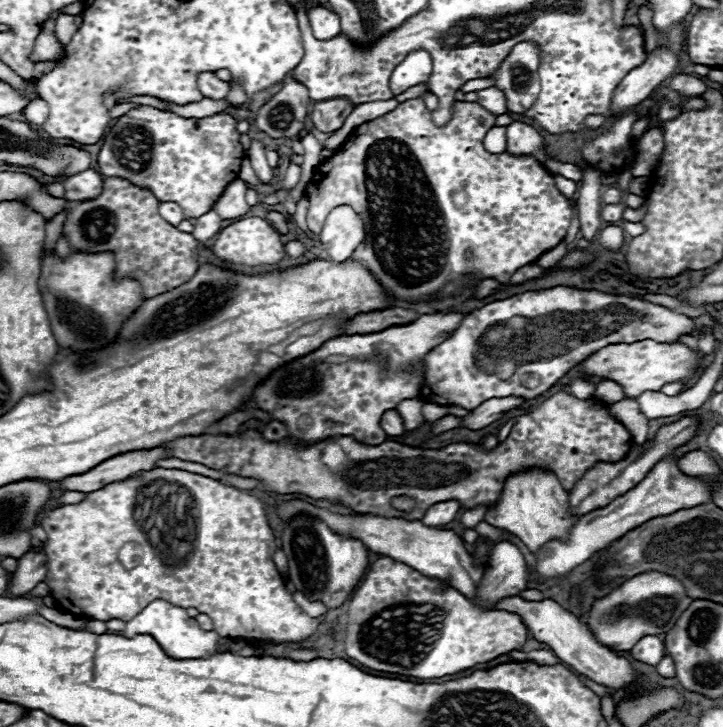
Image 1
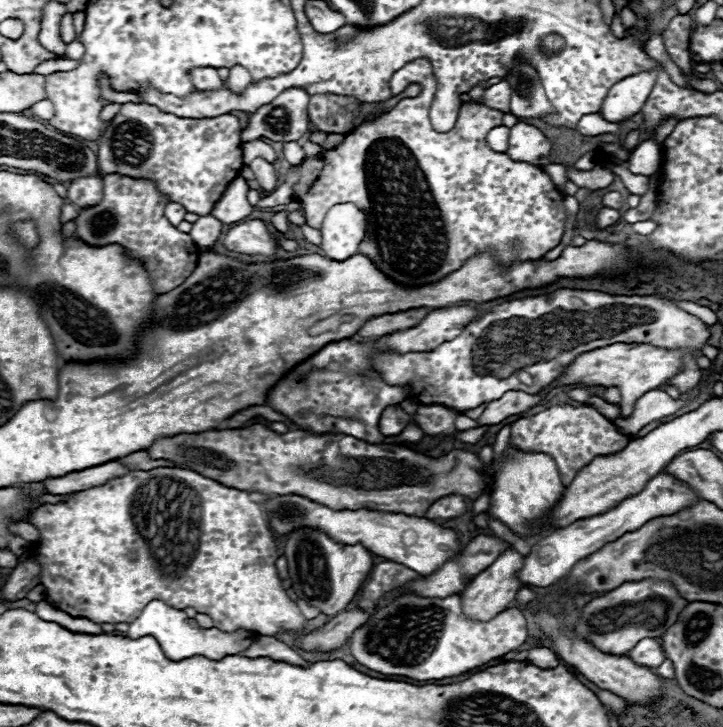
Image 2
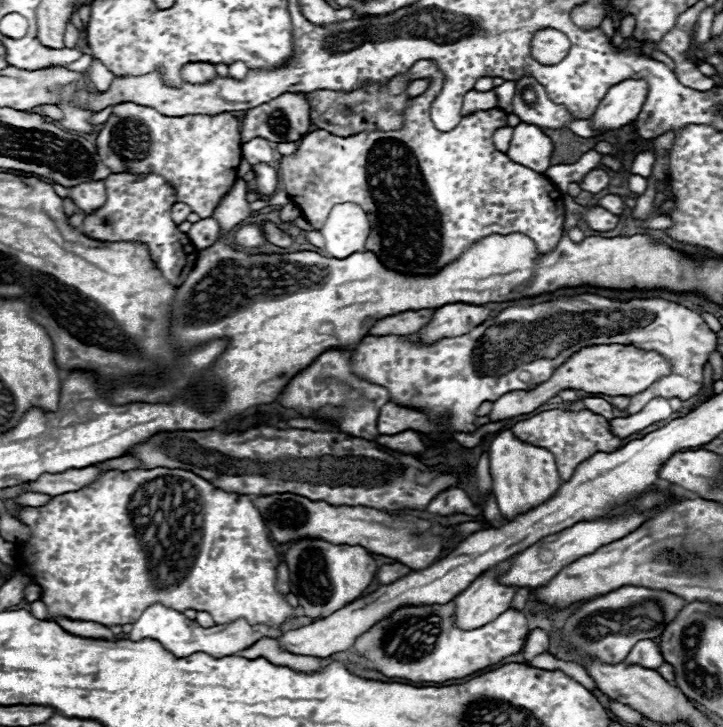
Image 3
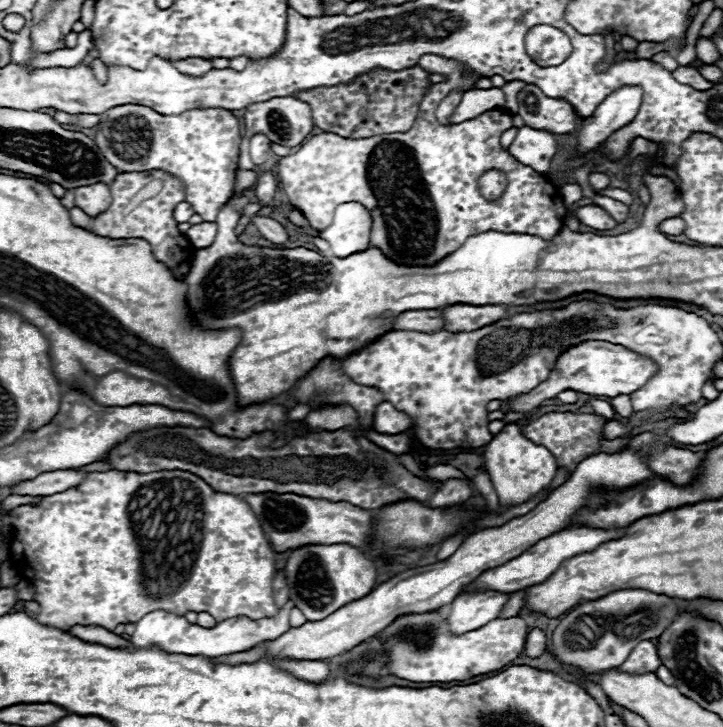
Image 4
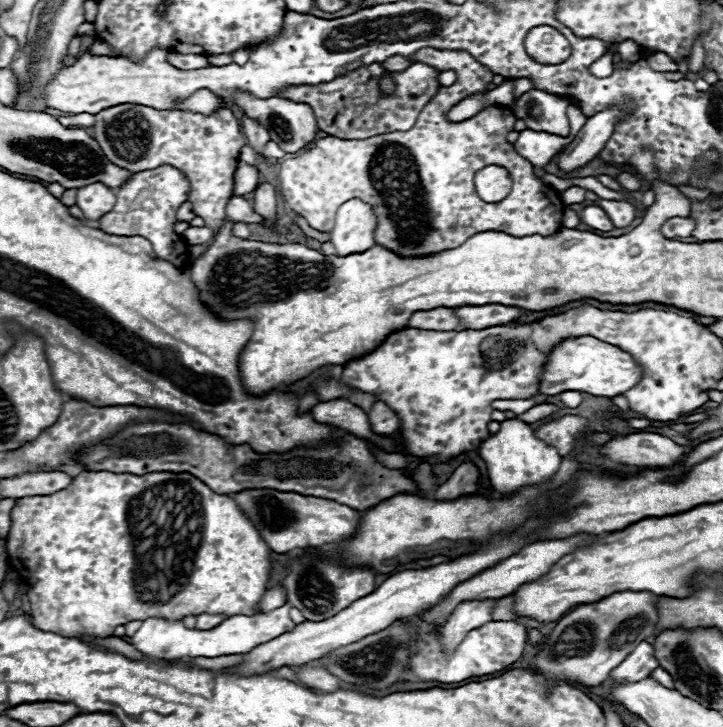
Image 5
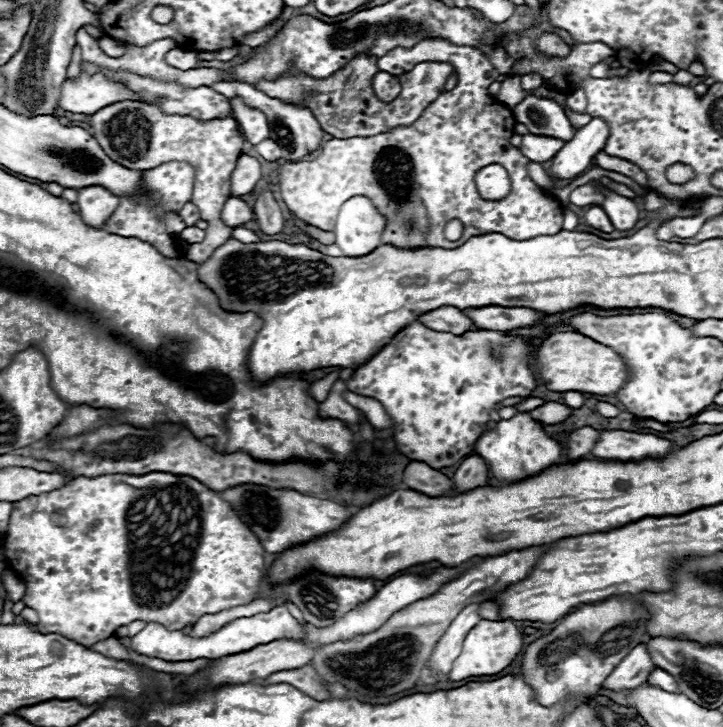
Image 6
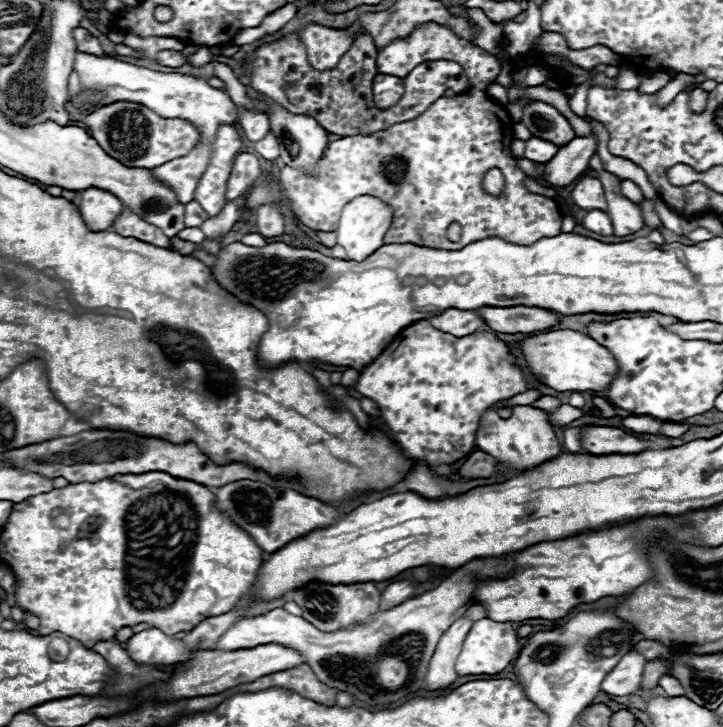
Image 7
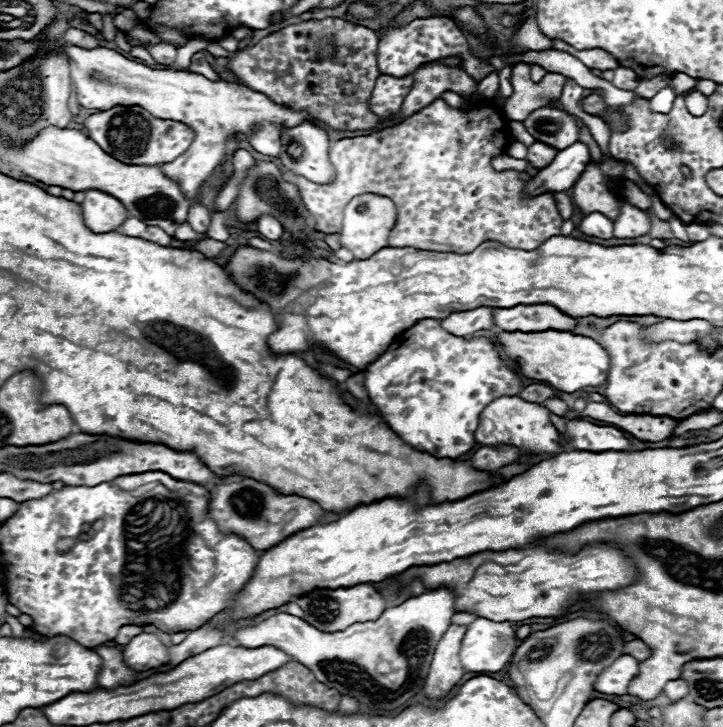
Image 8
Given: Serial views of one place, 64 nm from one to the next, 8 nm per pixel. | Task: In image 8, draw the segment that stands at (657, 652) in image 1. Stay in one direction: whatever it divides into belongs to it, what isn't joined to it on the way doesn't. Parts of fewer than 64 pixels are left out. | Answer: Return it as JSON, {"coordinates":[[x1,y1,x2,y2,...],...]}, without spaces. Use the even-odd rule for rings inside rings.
{"coordinates":[[624,654,620,656,612,666,608,666,596,680,596,690,602,694,616,694,616,696,624,696,628,692,628,686,632,682,632,678,636,678,638,674,638,660]]}

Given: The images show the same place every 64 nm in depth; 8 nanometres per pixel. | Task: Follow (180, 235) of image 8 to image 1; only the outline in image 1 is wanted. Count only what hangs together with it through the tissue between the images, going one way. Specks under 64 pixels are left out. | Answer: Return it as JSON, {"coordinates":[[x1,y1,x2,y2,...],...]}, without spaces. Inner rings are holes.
{"coordinates":[[210,210,208,214,202,214,194,226,194,232,192,236,198,240,198,242,206,242,210,240,212,236,216,236,224,226,224,220,216,214,216,210]]}

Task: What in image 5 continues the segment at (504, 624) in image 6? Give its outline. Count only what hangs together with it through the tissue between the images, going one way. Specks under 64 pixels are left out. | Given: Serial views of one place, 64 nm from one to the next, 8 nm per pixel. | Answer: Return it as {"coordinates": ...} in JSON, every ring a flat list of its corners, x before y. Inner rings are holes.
{"coordinates":[[416,620,414,624,418,628,418,638,414,642,414,650,416,654,410,656,410,672,414,678,420,680,436,680,436,682,462,682,466,678,472,676,484,676,484,674,494,674,498,670,508,668,512,662,516,662,526,646,526,634,528,630,524,628,524,624,516,622,516,620,508,620,508,622,488,622,480,628,474,628,466,634,466,638,460,642,460,646,456,648,456,652,450,656,450,660,442,654,442,646,440,646,440,638,438,632,432,630,432,626,424,620]]}

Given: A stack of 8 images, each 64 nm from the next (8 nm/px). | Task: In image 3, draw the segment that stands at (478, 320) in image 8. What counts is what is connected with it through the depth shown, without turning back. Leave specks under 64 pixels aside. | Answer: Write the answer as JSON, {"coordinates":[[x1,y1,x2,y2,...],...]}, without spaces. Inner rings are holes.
{"coordinates":[[426,308,426,310,408,310,408,312,400,312,388,318,382,318,380,322,376,322,372,326,372,330,368,332,370,336,384,336,384,334,410,334,420,330,422,326,426,326,432,318,434,310]]}

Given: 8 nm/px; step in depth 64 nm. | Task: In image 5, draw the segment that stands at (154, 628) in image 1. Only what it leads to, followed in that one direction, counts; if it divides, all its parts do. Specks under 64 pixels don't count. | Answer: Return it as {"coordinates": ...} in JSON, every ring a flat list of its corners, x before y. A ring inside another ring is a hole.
{"coordinates":[[284,604,282,608,276,608,260,616,232,616,212,630,196,630,196,628,190,630,182,624,182,620,170,622,164,618,146,618,142,620,138,632,130,638,130,644,134,644,142,654,158,658,198,658,198,656,216,658,230,654,246,654,260,642,268,642,268,638,276,638,288,630,294,630,296,624,290,620,290,608,292,608,290,604]]}

